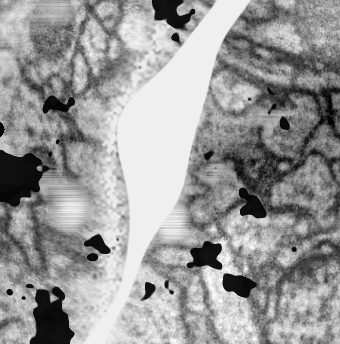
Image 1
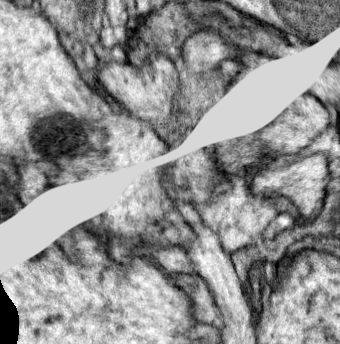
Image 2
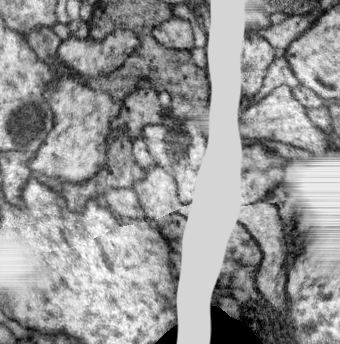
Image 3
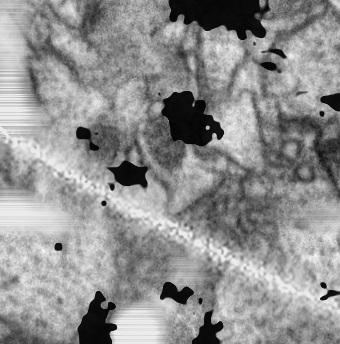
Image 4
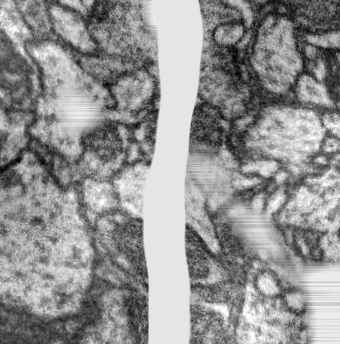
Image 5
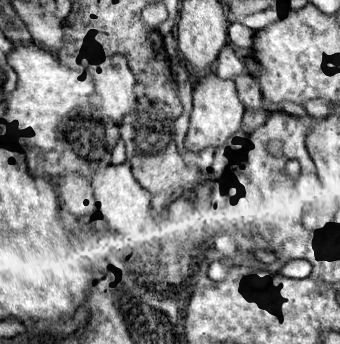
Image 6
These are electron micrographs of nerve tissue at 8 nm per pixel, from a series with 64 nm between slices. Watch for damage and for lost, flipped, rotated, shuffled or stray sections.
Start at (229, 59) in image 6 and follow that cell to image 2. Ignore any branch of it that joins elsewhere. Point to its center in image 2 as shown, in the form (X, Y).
(327, 143)

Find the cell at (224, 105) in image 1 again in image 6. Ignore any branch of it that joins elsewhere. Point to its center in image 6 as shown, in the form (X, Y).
(154, 13)

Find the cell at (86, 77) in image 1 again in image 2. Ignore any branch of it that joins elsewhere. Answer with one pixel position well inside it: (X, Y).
(110, 37)

